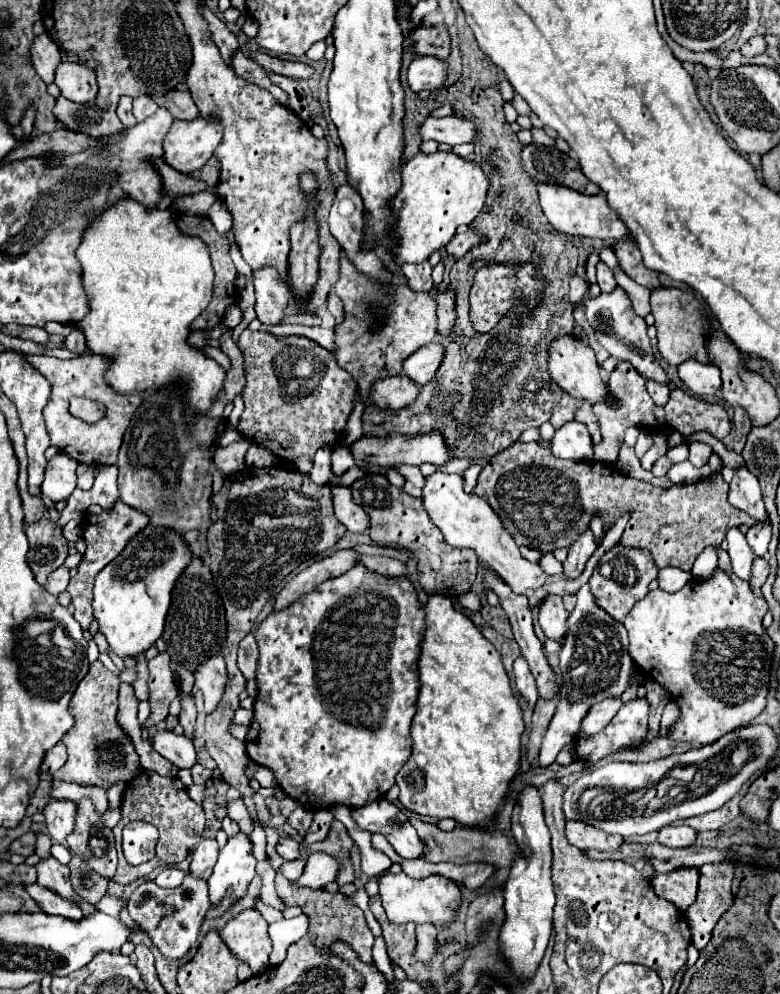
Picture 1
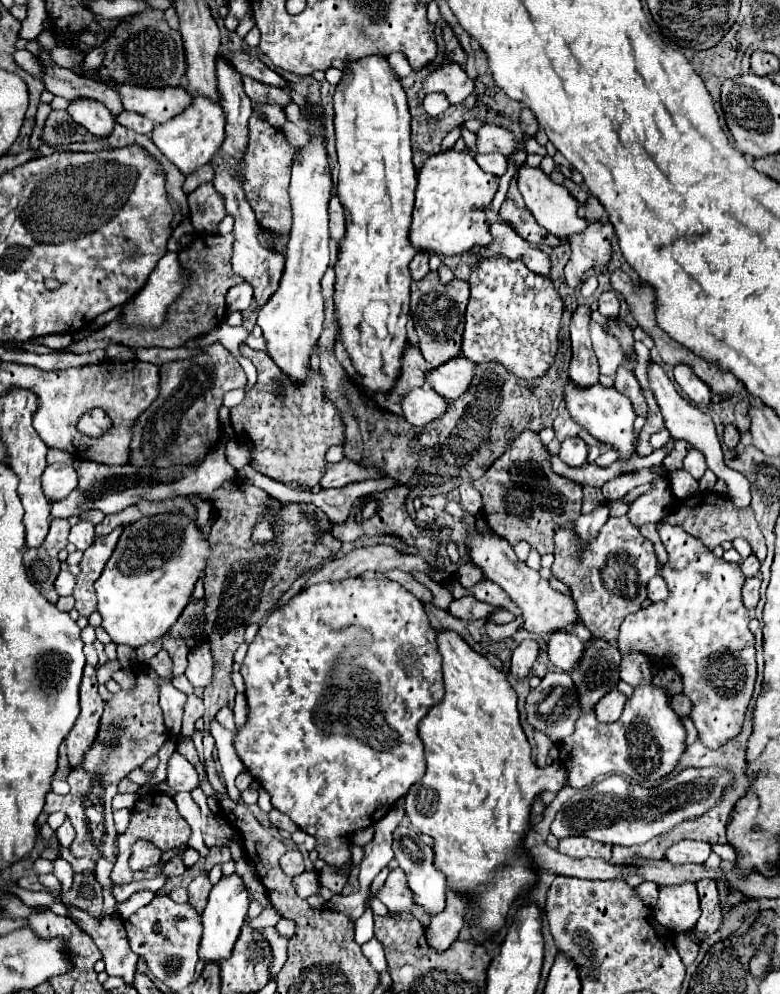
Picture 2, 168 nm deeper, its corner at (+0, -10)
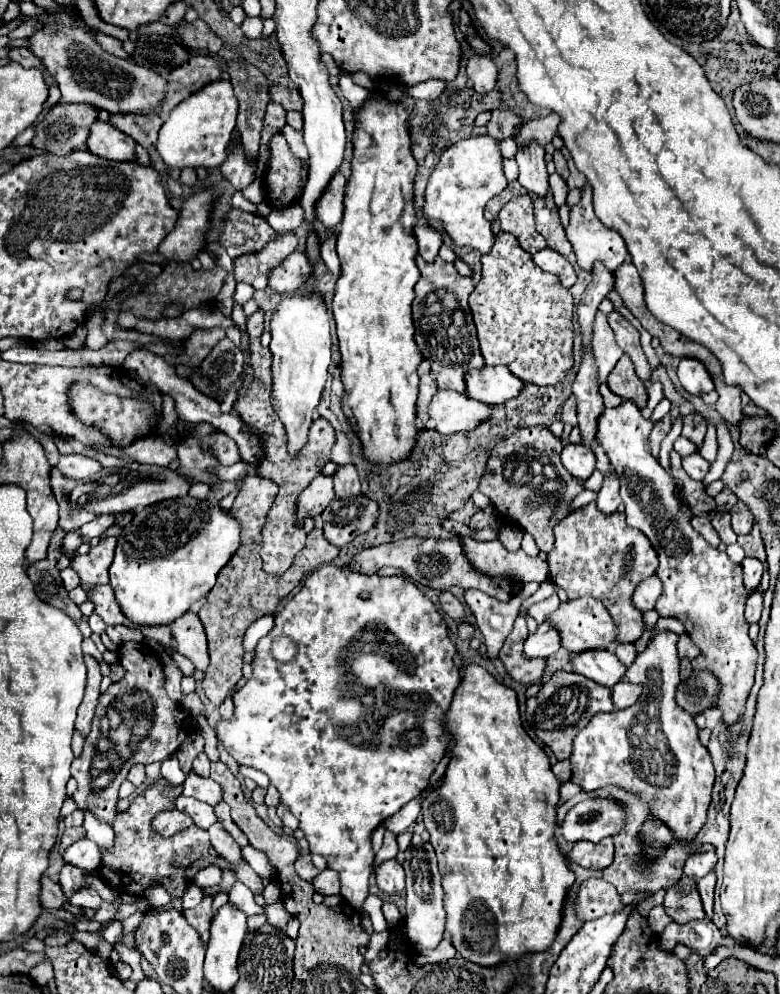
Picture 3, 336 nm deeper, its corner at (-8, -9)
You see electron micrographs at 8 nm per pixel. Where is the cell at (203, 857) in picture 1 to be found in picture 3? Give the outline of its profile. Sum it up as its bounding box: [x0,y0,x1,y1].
[183,896,211,944]

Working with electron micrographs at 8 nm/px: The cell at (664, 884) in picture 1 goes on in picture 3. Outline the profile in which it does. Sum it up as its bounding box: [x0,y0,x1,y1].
[665,878,705,924]

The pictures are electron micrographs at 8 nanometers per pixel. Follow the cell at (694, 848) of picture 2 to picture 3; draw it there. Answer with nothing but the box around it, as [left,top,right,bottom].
[683,852,717,880]

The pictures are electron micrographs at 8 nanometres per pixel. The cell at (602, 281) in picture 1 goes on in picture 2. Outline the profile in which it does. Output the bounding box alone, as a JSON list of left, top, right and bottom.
[597,291,619,317]

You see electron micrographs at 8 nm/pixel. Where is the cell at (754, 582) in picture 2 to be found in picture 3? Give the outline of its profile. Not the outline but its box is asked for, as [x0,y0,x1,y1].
[745,592,763,624]

